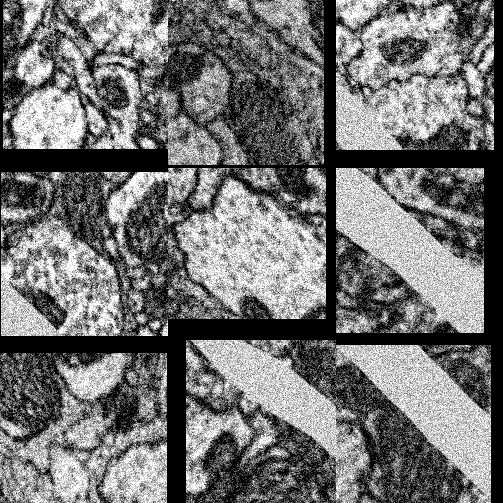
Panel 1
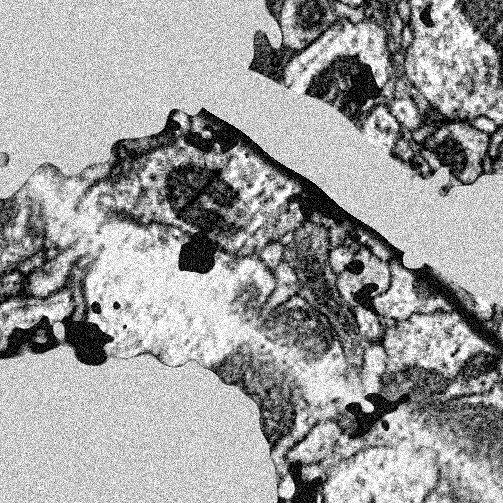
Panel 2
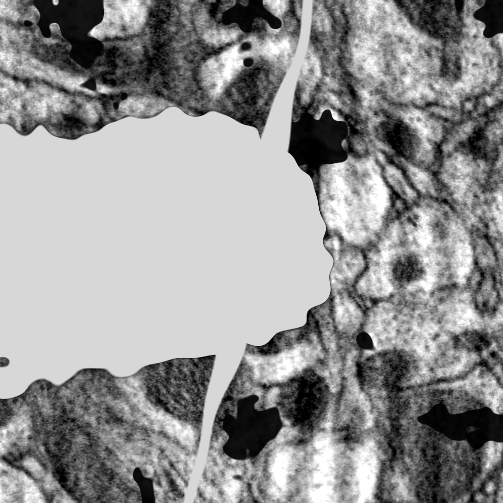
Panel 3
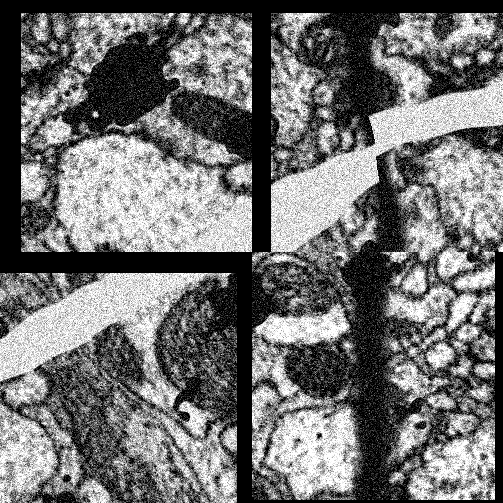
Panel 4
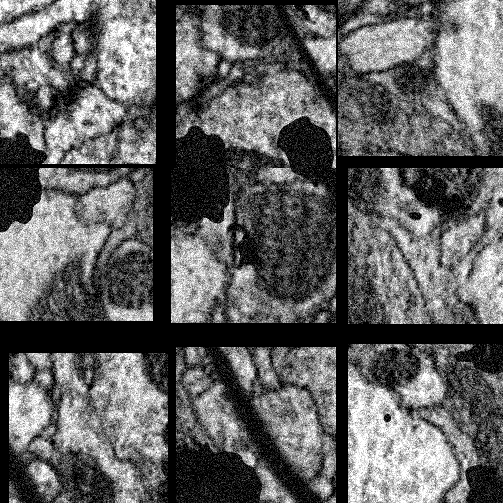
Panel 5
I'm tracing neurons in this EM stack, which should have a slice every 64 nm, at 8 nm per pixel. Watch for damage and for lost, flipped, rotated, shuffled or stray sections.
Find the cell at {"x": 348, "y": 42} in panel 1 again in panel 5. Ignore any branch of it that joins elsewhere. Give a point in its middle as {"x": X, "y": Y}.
{"x": 229, "y": 419}

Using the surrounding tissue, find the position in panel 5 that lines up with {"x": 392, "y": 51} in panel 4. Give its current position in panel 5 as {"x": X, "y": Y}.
{"x": 120, "y": 457}

